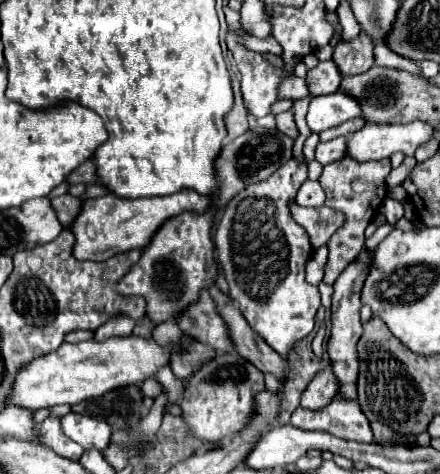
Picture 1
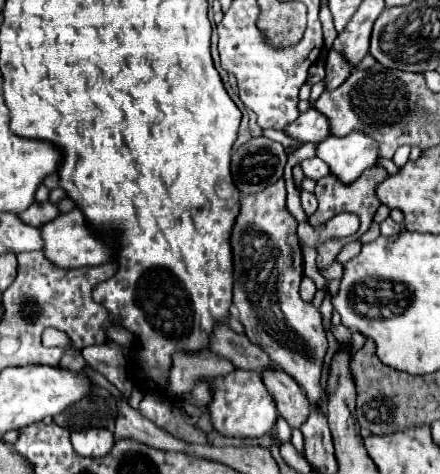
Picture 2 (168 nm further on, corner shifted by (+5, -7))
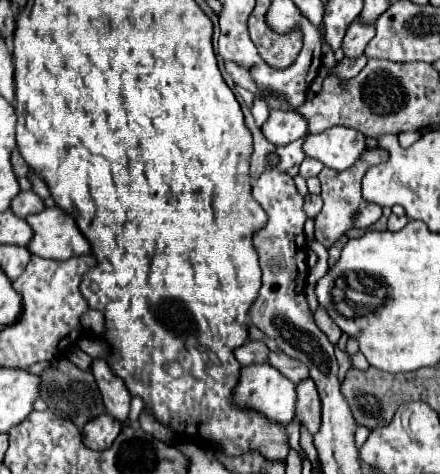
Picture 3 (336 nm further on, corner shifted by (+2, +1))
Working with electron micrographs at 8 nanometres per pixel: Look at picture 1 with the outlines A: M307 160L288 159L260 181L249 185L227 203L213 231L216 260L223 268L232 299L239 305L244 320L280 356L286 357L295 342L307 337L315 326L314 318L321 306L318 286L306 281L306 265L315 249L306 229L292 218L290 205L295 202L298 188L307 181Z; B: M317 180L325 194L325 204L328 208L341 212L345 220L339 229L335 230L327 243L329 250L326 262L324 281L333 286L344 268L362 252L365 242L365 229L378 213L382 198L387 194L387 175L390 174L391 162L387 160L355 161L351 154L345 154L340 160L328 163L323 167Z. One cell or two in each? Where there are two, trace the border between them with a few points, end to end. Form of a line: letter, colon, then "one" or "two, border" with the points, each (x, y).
A: one
B: one

